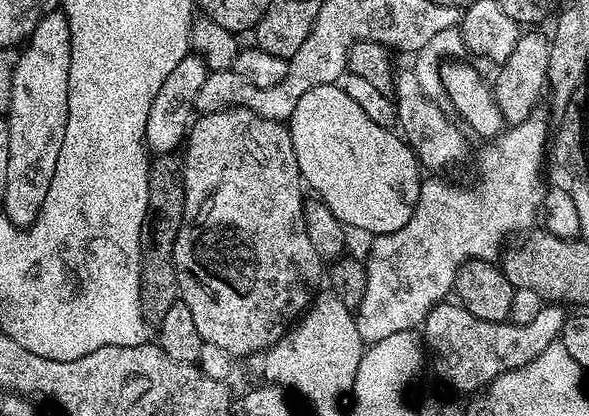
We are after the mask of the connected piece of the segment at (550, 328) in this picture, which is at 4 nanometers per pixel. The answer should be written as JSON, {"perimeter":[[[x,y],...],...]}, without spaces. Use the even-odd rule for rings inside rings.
{"perimeter":[[[443,302],[434,307],[427,315],[425,321],[425,344],[429,349],[429,360],[435,363],[435,372],[451,388],[456,388],[459,392],[482,393],[487,385],[492,384],[502,372],[512,372],[514,368],[525,366],[533,362],[551,344],[560,339],[564,313],[559,313],[555,306],[544,306],[537,318],[533,319],[529,325],[517,325],[512,322],[494,324],[479,320],[469,310],[458,302]]]}

